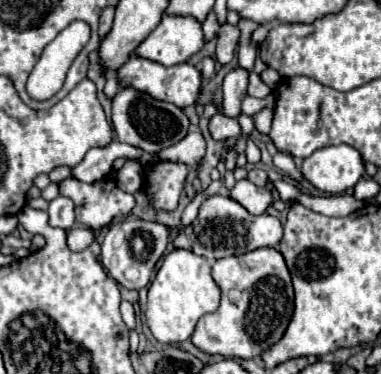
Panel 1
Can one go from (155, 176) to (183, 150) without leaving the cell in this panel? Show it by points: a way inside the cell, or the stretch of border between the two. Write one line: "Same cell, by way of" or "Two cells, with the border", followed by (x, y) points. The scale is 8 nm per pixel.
Two cells, with the border (161, 160), (171, 161), (172, 163), (183, 163), (184, 165), (187, 165), (189, 168)

